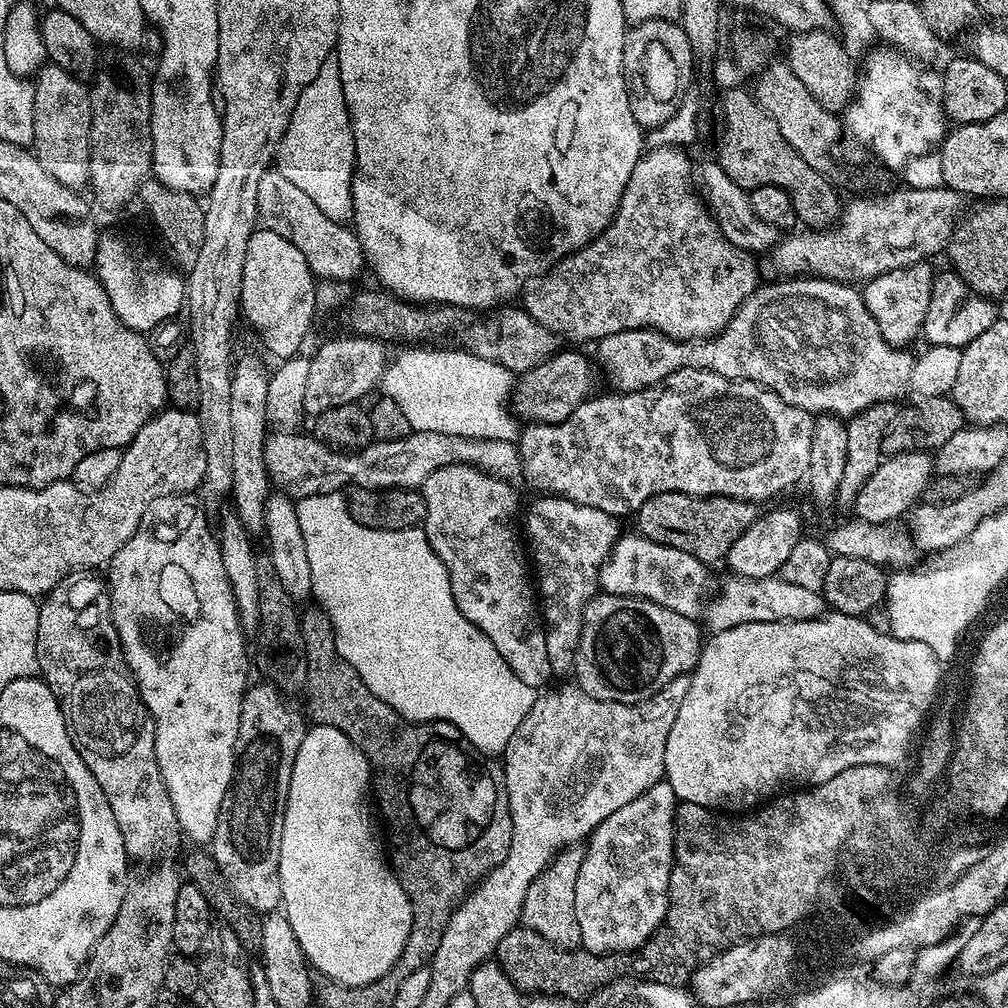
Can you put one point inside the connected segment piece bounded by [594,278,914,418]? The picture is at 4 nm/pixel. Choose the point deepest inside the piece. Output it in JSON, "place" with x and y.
{"place":[811,340]}

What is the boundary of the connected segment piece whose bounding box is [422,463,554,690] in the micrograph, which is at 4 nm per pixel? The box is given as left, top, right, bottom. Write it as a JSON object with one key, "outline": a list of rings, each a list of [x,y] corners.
{"outline":[[[457,463],[442,466],[441,469],[435,470],[434,473],[426,478],[422,487],[422,495],[426,502],[426,518],[422,527],[424,533],[428,536],[429,546],[434,550],[434,554],[438,554],[438,558],[446,566],[448,577],[450,578],[450,590],[454,594],[454,602],[458,606],[458,610],[462,610],[462,614],[466,614],[466,618],[470,618],[470,622],[474,622],[474,626],[478,626],[478,630],[482,630],[482,634],[486,634],[486,638],[490,638],[490,642],[494,642],[494,650],[498,650],[500,657],[510,666],[510,670],[514,670],[514,674],[518,674],[518,678],[522,678],[530,687],[540,690],[547,685],[544,683],[548,679],[553,679],[554,673],[550,666],[550,658],[546,654],[544,621],[541,609],[538,607],[538,592],[534,587],[533,577],[530,575],[530,564],[522,548],[522,553],[520,553],[520,548],[516,545],[516,536],[512,533],[512,519],[516,516],[516,492],[512,488],[515,487],[509,481],[485,472],[476,467],[475,464]]]}

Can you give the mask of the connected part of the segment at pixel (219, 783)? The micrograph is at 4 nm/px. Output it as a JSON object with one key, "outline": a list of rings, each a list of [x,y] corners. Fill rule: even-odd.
{"outline":[[[181,494],[155,500],[148,507],[147,514],[140,519],[140,529],[114,554],[106,572],[106,583],[112,603],[112,621],[118,630],[118,638],[128,663],[129,673],[136,681],[136,689],[140,692],[142,702],[152,711],[156,727],[154,750],[158,758],[158,766],[162,770],[162,778],[166,782],[166,790],[170,790],[170,802],[174,802],[174,814],[178,814],[181,833],[187,839],[189,836],[196,843],[193,845],[204,846],[214,838],[214,830],[218,826],[218,814],[222,810],[222,802],[228,796],[228,787],[232,785],[232,773],[236,771],[238,722],[242,714],[242,698],[250,687],[250,679],[248,680],[248,648],[244,645],[246,633],[240,627],[230,578],[222,562],[220,541],[214,528],[208,525],[207,514],[196,505],[196,498],[192,494]]]}

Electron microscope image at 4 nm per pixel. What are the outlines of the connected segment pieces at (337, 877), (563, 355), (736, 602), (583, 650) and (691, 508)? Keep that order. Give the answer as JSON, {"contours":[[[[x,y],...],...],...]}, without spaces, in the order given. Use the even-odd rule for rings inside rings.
{"contours":[[[[313,723],[305,731],[302,746],[298,746],[298,754],[294,758],[294,766],[290,774],[290,790],[286,798],[286,814],[282,822],[282,850],[280,851],[282,911],[287,916],[290,926],[294,926],[294,938],[298,938],[309,965],[313,969],[318,968],[323,977],[329,978],[337,985],[350,988],[360,988],[363,984],[372,984],[391,970],[406,946],[406,938],[410,934],[410,926],[412,925],[412,902],[392,870],[392,865],[386,855],[385,845],[382,843],[381,833],[380,836],[376,833],[378,820],[374,815],[374,800],[370,795],[371,778],[372,770],[368,766],[368,756],[357,741],[351,740],[341,728]]],[[[557,350],[557,352],[554,353],[553,356],[551,356],[550,358],[546,358],[544,361],[542,361],[542,363],[535,364],[535,366],[533,366],[530,370],[526,370],[525,372],[519,373],[519,375],[515,377],[514,383],[512,385],[512,395],[510,397],[510,411],[513,417],[515,417],[515,419],[520,422],[523,422],[523,420],[528,420],[524,422],[527,422],[529,425],[556,424],[556,423],[561,423],[564,419],[570,418],[570,414],[574,414],[574,410],[578,410],[578,406],[582,406],[584,404],[584,401],[589,399],[589,397],[593,395],[592,368],[594,372],[594,364],[593,361],[589,359],[589,357],[588,360],[580,352],[564,352],[564,350]]],[[[733,575],[720,588],[720,593],[707,601],[702,617],[708,623],[708,632],[715,634],[742,626],[746,622],[782,622],[783,620],[814,620],[825,615],[826,601],[820,592],[806,590],[781,580],[779,575],[766,578],[746,578]]],[[[593,596],[584,608],[582,634],[576,651],[575,683],[586,694],[603,700],[638,704],[641,700],[650,698],[671,680],[691,673],[695,668],[702,647],[702,636],[700,640],[700,630],[696,622],[691,616],[683,616],[666,606],[643,600],[640,596]]],[[[656,492],[653,497],[646,498],[639,508],[635,509],[636,524],[639,535],[647,540],[670,546],[674,550],[682,550],[694,558],[698,558],[706,566],[712,566],[715,560],[723,561],[728,555],[730,546],[746,530],[757,516],[761,515],[762,508],[759,503],[734,500],[730,496],[691,496],[685,492]]]]}

